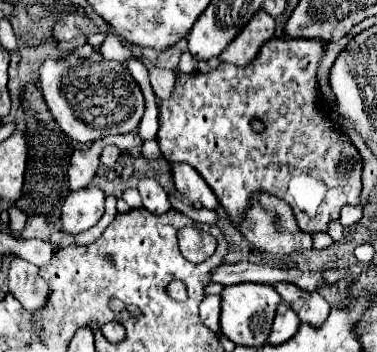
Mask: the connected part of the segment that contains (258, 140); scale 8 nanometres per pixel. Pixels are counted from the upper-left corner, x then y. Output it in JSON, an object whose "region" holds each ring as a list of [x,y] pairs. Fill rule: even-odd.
{"region":[[[273,37],[269,41],[263,43],[261,51],[257,53],[255,61],[239,67],[239,65],[229,65],[229,63],[219,63],[217,69],[211,69],[209,73],[177,73],[175,79],[175,89],[171,93],[169,99],[161,101],[161,115],[159,115],[159,133],[157,133],[157,143],[165,155],[167,161],[181,161],[181,163],[189,163],[191,167],[195,167],[195,171],[205,179],[205,183],[213,189],[215,197],[219,199],[219,205],[225,209],[227,219],[239,227],[239,223],[243,221],[243,213],[249,211],[249,197],[255,197],[257,193],[269,193],[275,195],[279,199],[283,199],[291,209],[293,215],[297,219],[297,225],[303,233],[315,235],[315,233],[327,233],[329,221],[337,221],[339,219],[339,211],[343,205],[359,205],[359,193],[361,193],[361,157],[357,153],[357,149],[349,143],[349,139],[339,133],[331,121],[327,121],[325,113],[321,111],[321,103],[319,103],[319,89],[317,89],[317,65],[321,59],[321,51],[323,51],[323,43],[321,41],[313,41],[313,39],[281,39],[281,37]],[[253,119],[259,119],[265,125],[263,133],[255,133],[251,123]]]}

